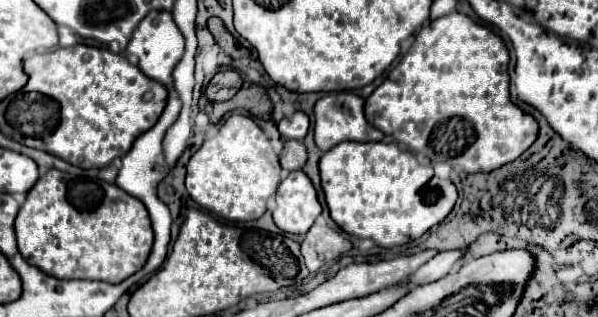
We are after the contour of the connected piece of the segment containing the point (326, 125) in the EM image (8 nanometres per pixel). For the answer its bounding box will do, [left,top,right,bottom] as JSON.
[314,91,384,153]

